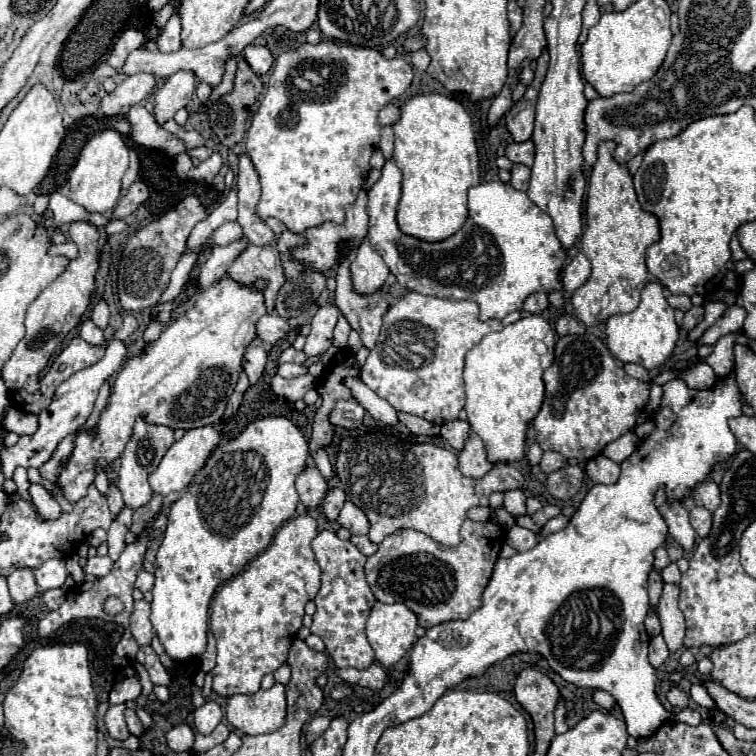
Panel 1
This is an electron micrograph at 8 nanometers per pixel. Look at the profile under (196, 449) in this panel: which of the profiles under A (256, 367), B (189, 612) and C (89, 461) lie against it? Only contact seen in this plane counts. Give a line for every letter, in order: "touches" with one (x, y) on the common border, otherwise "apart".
A: apart
B: touches (201, 468)
C: touches (202, 426)

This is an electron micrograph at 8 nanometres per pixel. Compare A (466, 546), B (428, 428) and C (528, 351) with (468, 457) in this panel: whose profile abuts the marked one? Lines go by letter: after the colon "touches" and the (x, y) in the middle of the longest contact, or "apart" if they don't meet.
A: apart
B: apart
C: touches (484, 446)

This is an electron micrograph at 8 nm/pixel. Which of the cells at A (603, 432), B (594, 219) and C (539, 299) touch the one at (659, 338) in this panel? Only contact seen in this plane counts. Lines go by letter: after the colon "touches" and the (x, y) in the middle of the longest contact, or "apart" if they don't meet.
A: touches (611, 352)
B: touches (631, 310)
C: apart

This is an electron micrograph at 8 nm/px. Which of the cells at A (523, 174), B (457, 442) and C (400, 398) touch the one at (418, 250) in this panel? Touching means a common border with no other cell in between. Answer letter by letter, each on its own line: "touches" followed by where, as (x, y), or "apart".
A: touches (515, 188)
B: apart
C: touches (457, 300)

